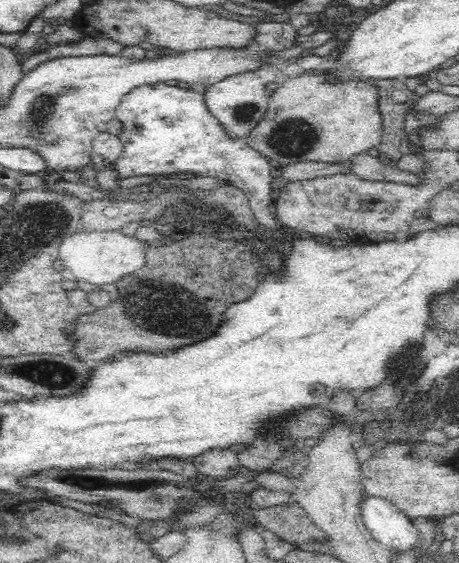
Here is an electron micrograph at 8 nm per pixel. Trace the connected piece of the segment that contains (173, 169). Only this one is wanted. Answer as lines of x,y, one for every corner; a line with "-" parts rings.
158,82
142,84
127,92
122,96
122,102
114,114
114,117
121,121
123,129
119,135
119,140
123,143
123,152
114,162
119,177
124,179
134,175
182,175
182,173
194,173
198,177
216,177
243,190
249,199
253,215
261,226
274,231
284,229
269,211
269,207
266,207
266,203
270,201
273,178
269,159
250,147
246,137
230,136
225,127
209,111
203,95
191,88
184,89

